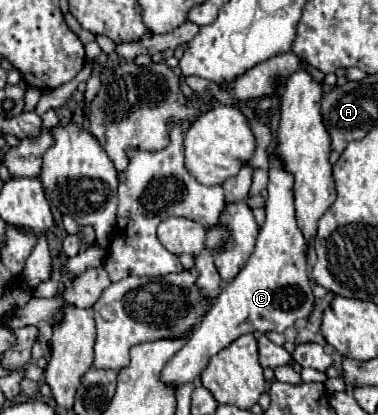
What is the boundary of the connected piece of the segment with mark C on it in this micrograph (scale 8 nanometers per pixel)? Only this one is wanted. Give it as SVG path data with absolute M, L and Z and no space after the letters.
M272 155L266 221L260 229L256 249L252 251L248 263L236 275L236 279L224 285L222 293L218 295L212 309L206 313L200 327L196 327L188 337L188 343L166 363L162 371L164 383L198 383L198 377L208 365L208 359L232 341L236 341L240 335L254 331L284 333L284 329L294 327L298 319L306 319L310 315L314 307L314 295L306 271L306 241L296 225L292 185L292 175L284 171L280 159Z

